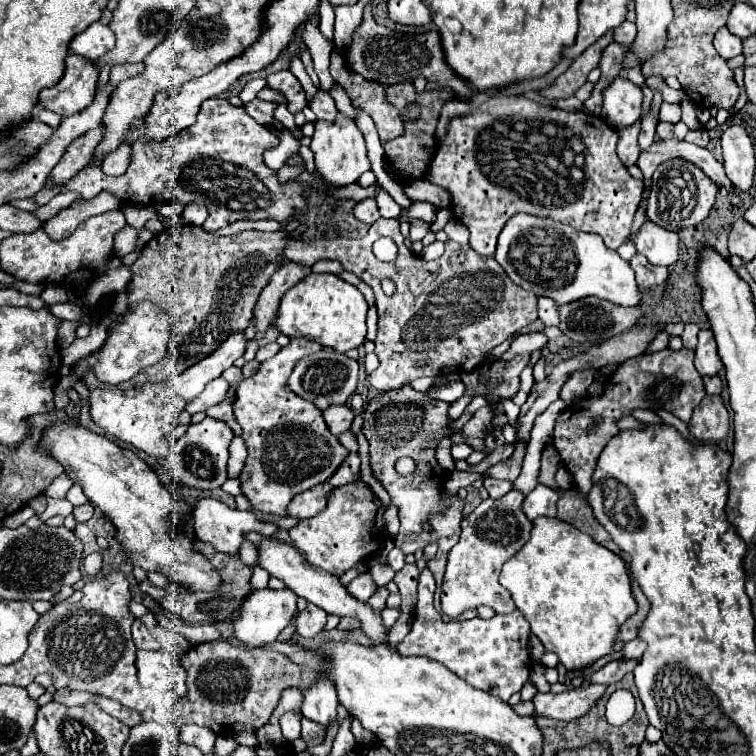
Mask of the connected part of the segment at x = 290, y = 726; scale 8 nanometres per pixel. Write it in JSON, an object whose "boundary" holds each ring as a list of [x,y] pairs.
{"boundary":[[[286,713],[280,719],[280,727],[282,727],[282,735],[292,743],[296,739],[300,739],[300,715],[296,713]]]}

